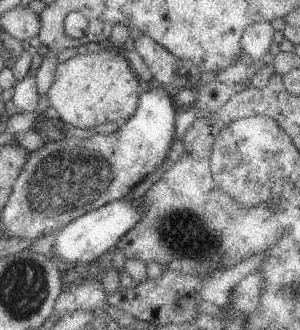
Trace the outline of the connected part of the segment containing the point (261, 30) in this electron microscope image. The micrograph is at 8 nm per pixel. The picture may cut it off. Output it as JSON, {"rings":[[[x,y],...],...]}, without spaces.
{"rings":[[[263,21],[247,26],[241,37],[242,56],[250,56],[253,61],[260,59],[270,52],[269,46],[275,39],[275,29],[269,21]]]}

